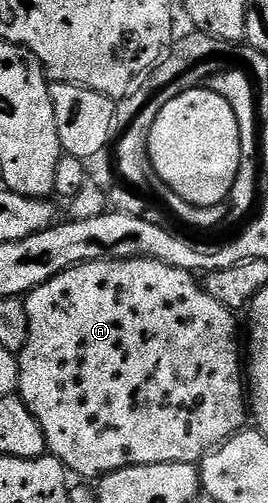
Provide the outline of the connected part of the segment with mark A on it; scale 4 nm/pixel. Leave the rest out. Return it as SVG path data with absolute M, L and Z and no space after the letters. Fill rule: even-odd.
M131 258L130 260L108 260L106 262L83 262L80 266L72 266L66 272L62 272L58 276L51 278L46 284L39 286L37 290L33 290L31 294L23 299L26 308L26 316L28 317L28 339L26 344L18 352L18 361L20 364L20 385L18 387L18 396L26 404L26 408L34 416L34 420L38 420L38 424L44 433L44 439L48 445L47 453L51 457L57 458L58 461L65 466L73 475L81 474L81 479L93 480L99 479L101 476L121 470L127 466L145 466L146 464L166 464L167 462L190 462L199 463L204 455L211 450L221 446L226 439L233 438L241 430L245 429L246 423L250 418L250 402L246 397L246 370L242 365L242 346L236 343L236 318L237 315L233 311L227 310L222 304L218 304L218 300L214 300L214 296L210 296L208 291L204 289L199 281L195 282L193 275L186 270L179 270L170 264L162 264L158 260L150 260L149 258ZM138 366L150 366L154 370L160 372L138 372L134 374L134 370L138 370Z

